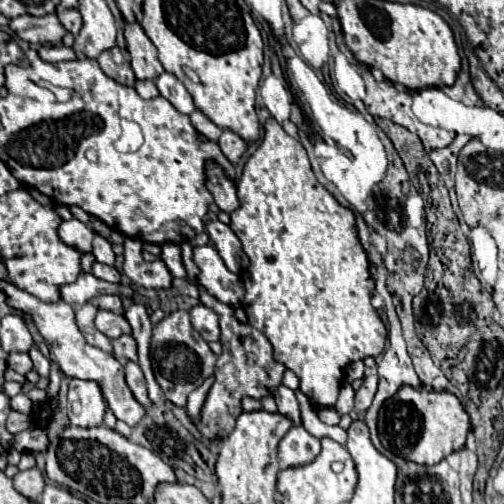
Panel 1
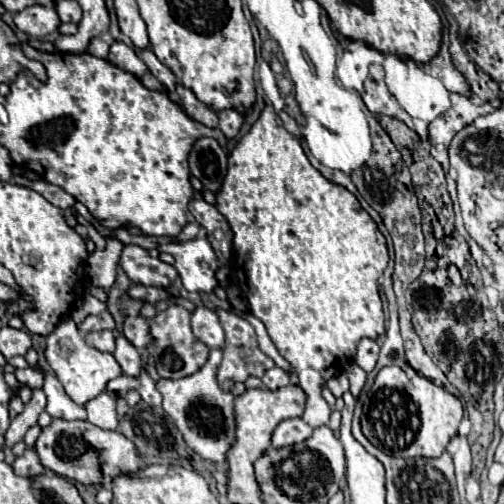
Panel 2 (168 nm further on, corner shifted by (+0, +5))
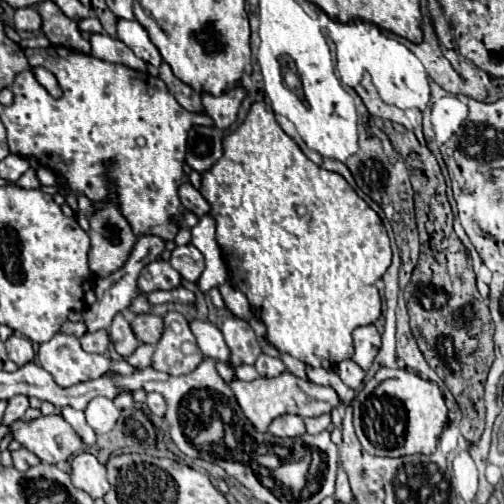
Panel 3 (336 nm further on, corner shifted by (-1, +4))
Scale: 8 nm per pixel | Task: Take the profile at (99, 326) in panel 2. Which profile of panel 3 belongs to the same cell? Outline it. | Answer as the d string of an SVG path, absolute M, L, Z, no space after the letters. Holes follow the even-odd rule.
M80 320L80 322L64 322L62 328L60 328L60 332L82 338L82 336L86 334L86 322L84 322L84 320Z

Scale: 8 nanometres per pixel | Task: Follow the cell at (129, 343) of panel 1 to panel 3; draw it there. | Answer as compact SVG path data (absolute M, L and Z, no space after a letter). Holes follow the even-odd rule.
M138 314L132 320L132 330L134 330L134 336L140 342L144 342L144 344L156 344L158 338L162 336L164 324L162 324L162 318L160 316Z

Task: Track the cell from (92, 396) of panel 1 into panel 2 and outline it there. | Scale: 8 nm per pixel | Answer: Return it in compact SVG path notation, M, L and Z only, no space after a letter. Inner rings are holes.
M63 319L63 323L59 323L55 327L55 331L47 337L45 359L51 365L57 379L61 381L65 393L79 405L85 405L85 401L103 393L107 381L111 381L113 377L119 377L123 373L111 353L101 353L85 343L83 335L77 333L77 325L73 319Z

